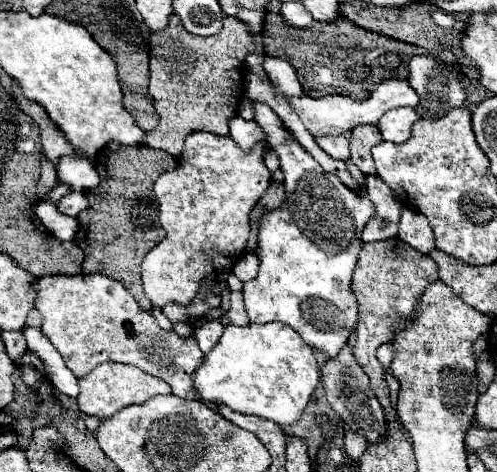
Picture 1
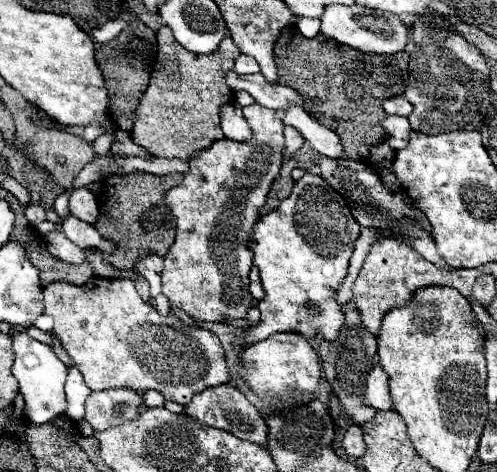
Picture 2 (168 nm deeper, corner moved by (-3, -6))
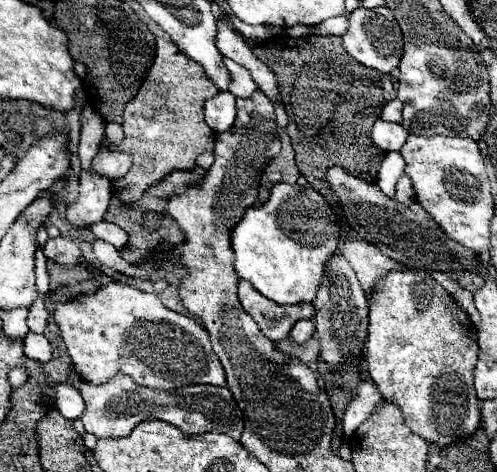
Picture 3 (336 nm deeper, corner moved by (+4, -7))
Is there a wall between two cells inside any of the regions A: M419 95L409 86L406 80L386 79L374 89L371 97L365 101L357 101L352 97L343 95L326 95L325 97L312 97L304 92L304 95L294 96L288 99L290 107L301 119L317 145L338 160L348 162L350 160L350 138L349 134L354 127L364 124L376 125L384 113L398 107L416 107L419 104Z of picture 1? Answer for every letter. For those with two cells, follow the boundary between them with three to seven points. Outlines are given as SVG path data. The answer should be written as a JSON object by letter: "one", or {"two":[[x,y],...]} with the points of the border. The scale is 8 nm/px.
{"A":{"two":[[348,135],[317,135],[314,138]]}}

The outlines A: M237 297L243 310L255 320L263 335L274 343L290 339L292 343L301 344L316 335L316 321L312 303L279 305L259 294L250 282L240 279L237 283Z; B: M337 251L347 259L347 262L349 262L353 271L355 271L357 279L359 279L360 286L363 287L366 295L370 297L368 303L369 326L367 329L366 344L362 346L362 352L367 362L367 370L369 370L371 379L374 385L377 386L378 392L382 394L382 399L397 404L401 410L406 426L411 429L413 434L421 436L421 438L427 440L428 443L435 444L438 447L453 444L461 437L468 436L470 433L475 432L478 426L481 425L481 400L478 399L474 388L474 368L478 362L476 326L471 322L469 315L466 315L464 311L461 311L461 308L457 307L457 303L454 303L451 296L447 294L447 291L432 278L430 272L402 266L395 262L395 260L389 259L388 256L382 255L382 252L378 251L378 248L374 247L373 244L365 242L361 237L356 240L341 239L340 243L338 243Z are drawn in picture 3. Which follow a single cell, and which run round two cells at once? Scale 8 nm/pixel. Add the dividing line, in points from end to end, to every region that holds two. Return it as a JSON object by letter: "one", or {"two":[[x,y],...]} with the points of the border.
{"A":{"two":[[313,318],[300,319],[290,329],[290,338]]},"B":{"two":[[404,267],[391,269],[385,275],[379,277],[374,284],[370,297]]}}

